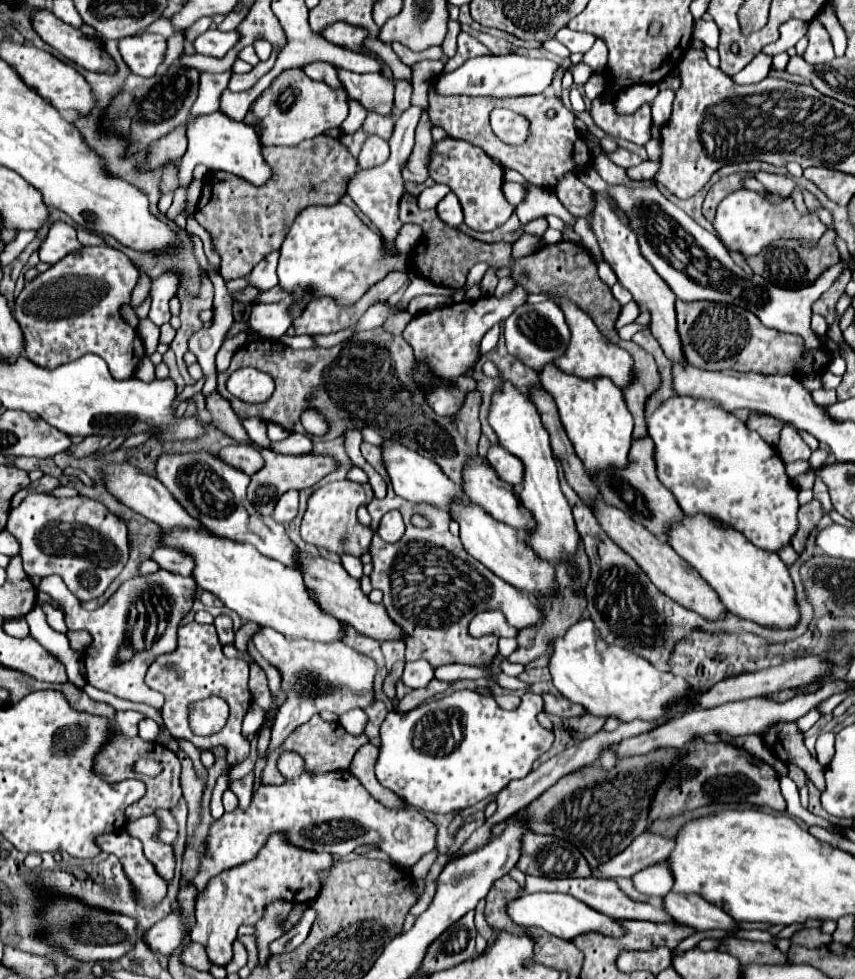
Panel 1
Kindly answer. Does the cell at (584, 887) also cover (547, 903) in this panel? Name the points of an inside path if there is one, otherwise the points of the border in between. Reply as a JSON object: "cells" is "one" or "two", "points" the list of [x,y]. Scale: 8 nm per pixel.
{"cells":"two","points":[[523,892],[563,893],[573,896],[573,898],[580,900],[582,903],[588,904],[597,912],[605,913],[607,916],[616,919]]}

